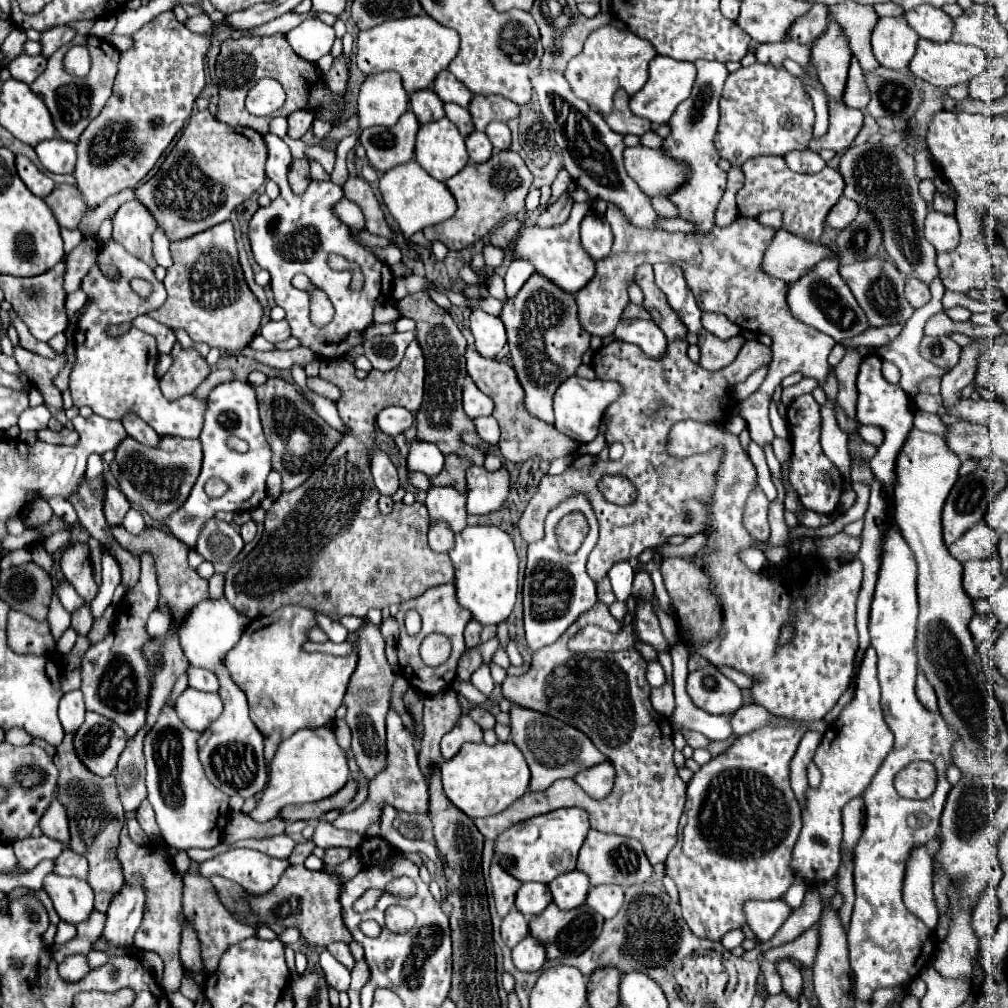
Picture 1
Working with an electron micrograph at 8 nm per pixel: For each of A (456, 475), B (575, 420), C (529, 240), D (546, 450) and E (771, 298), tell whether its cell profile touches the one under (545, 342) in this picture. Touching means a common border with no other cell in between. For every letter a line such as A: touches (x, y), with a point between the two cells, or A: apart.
A: apart
B: touches (554, 394)
C: touches (553, 283)
D: touches (524, 396)
E: touches (579, 317)

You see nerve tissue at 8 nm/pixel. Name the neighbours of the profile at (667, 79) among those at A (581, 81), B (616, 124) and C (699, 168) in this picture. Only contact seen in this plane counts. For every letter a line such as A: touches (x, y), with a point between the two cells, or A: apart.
A: touches (647, 77)
B: touches (636, 114)
C: touches (689, 93)

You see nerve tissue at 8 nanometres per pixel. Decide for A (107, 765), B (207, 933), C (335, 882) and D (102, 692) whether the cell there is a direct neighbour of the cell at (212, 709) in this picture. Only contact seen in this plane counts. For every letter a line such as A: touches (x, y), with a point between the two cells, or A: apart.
A: apart
B: apart
C: apart
D: apart

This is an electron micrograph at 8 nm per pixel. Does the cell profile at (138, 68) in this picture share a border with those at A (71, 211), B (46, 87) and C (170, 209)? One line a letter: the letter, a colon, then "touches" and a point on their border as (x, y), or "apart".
A: touches (81, 195)
B: touches (107, 99)
C: touches (188, 119)

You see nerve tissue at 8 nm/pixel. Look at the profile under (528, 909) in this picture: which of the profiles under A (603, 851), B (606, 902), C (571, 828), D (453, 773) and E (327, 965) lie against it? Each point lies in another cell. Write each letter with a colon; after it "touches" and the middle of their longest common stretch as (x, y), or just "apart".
A: apart
B: apart
C: touches (535, 881)
D: apart
E: apart

